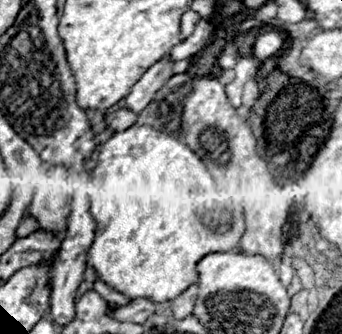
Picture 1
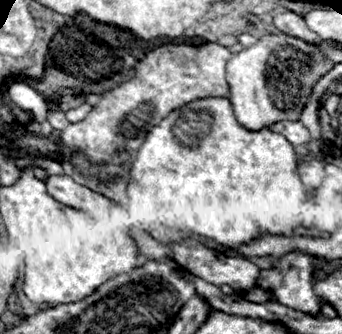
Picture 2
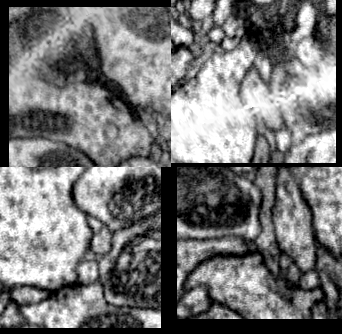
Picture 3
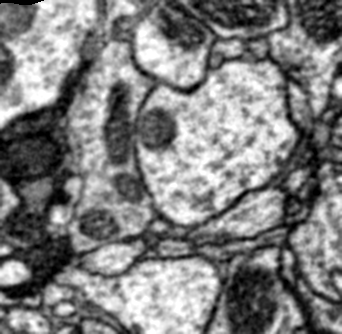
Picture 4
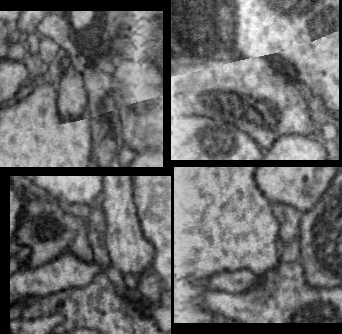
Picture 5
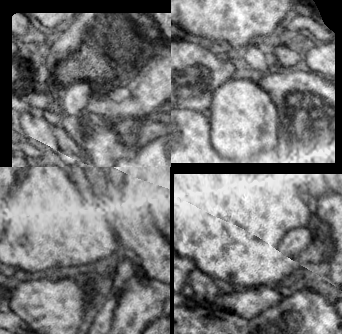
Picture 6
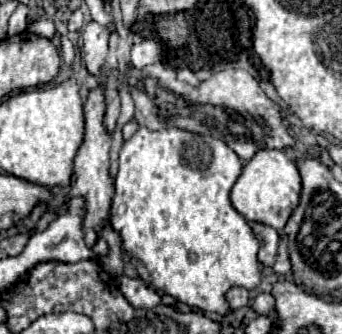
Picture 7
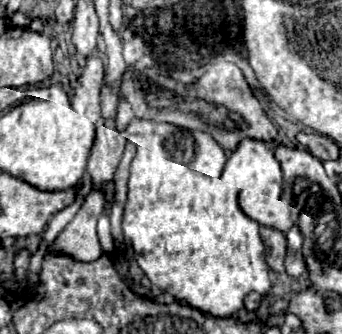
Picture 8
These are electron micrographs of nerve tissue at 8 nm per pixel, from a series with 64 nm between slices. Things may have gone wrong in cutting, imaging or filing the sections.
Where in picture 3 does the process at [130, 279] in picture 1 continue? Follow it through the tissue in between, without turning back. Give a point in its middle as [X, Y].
[9, 187]

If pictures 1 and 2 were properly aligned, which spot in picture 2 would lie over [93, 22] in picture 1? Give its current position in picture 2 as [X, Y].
[54, 266]

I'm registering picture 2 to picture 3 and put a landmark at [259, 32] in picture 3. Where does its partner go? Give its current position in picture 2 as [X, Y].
[13, 144]

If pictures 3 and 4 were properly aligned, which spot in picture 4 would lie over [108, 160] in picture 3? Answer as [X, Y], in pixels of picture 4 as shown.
[142, 78]

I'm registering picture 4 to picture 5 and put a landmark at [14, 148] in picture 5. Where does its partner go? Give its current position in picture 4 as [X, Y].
[171, 333]

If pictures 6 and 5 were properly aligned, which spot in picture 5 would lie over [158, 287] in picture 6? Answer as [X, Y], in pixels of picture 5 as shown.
[103, 259]

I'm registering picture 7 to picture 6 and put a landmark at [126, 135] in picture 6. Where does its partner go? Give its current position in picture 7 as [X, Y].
[164, 112]

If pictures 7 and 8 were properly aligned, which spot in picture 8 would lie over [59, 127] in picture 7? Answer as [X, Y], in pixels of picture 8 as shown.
[70, 131]

